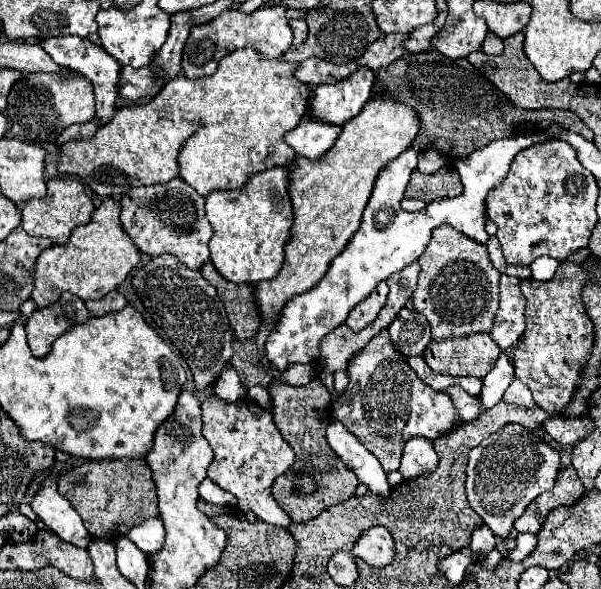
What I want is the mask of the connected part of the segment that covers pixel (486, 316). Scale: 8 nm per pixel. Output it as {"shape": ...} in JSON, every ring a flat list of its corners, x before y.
{"shape":[[440,225,432,231,426,251,418,257,418,265,420,277,412,301,414,309,430,323,432,341,490,331,500,303,500,271,490,263,488,251,482,243,462,235,450,225]]}

